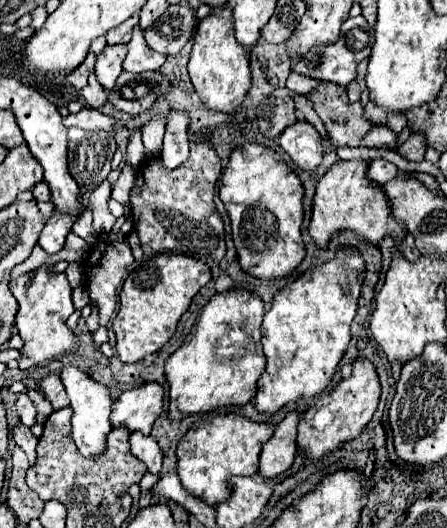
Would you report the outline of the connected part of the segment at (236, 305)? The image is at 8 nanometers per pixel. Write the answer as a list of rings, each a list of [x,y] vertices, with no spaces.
[[[243,288],[215,294],[205,304],[195,330],[165,364],[171,420],[181,420],[187,414],[209,412],[215,408],[241,406],[253,400],[257,380],[265,370],[265,354],[261,350],[263,314],[263,300]]]

